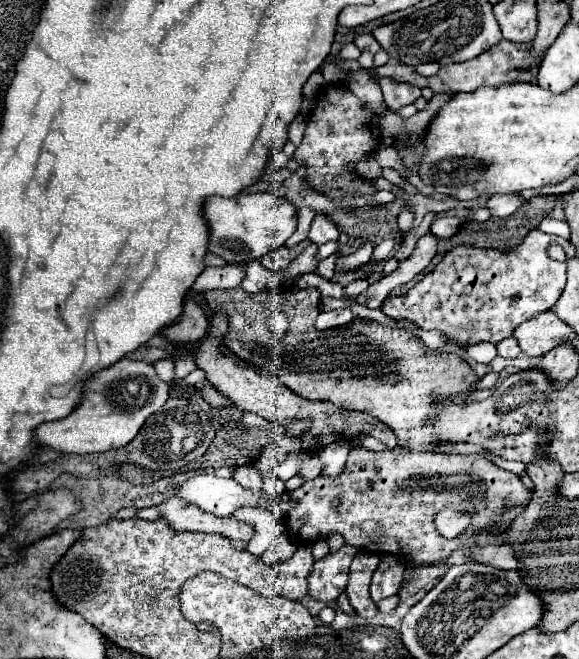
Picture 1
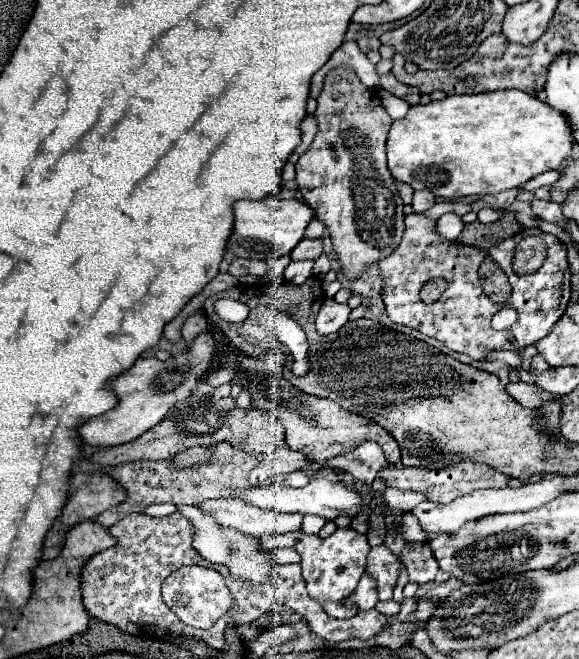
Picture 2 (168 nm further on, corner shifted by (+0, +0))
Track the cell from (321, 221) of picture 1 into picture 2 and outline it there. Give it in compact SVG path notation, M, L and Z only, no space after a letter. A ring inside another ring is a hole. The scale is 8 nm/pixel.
M302 240L292 252L292 260L316 260L322 254L322 240Z

